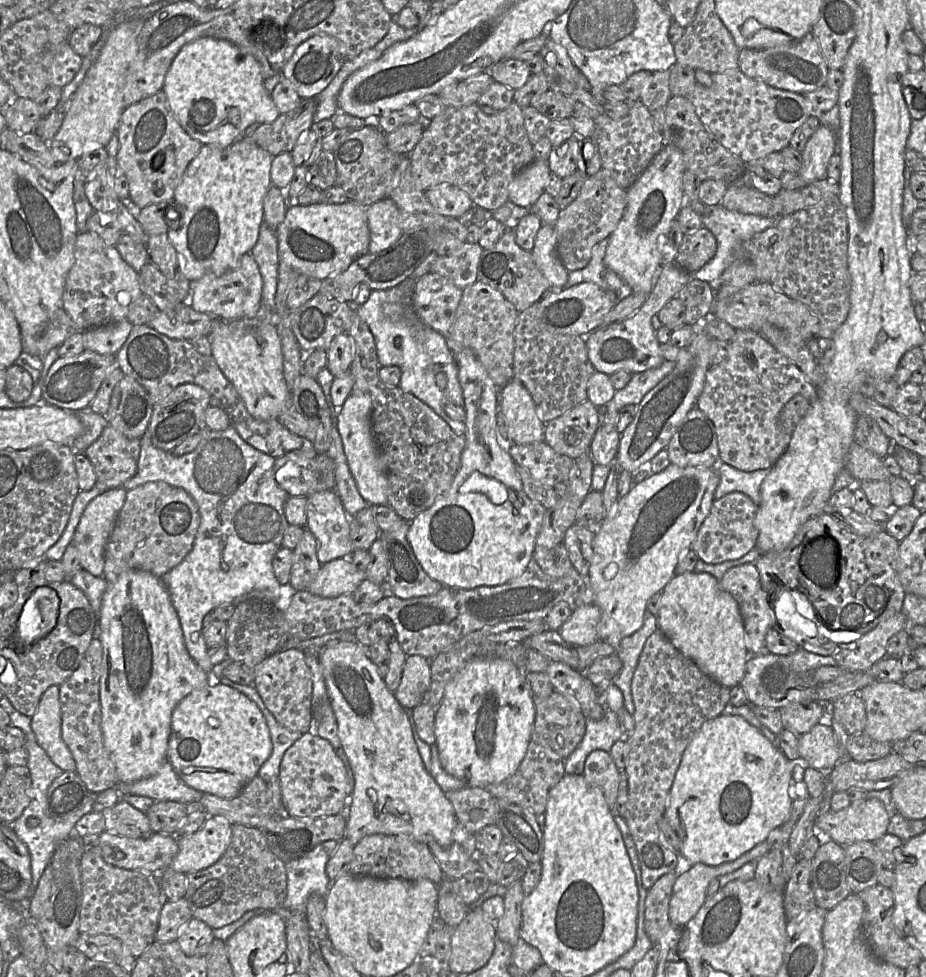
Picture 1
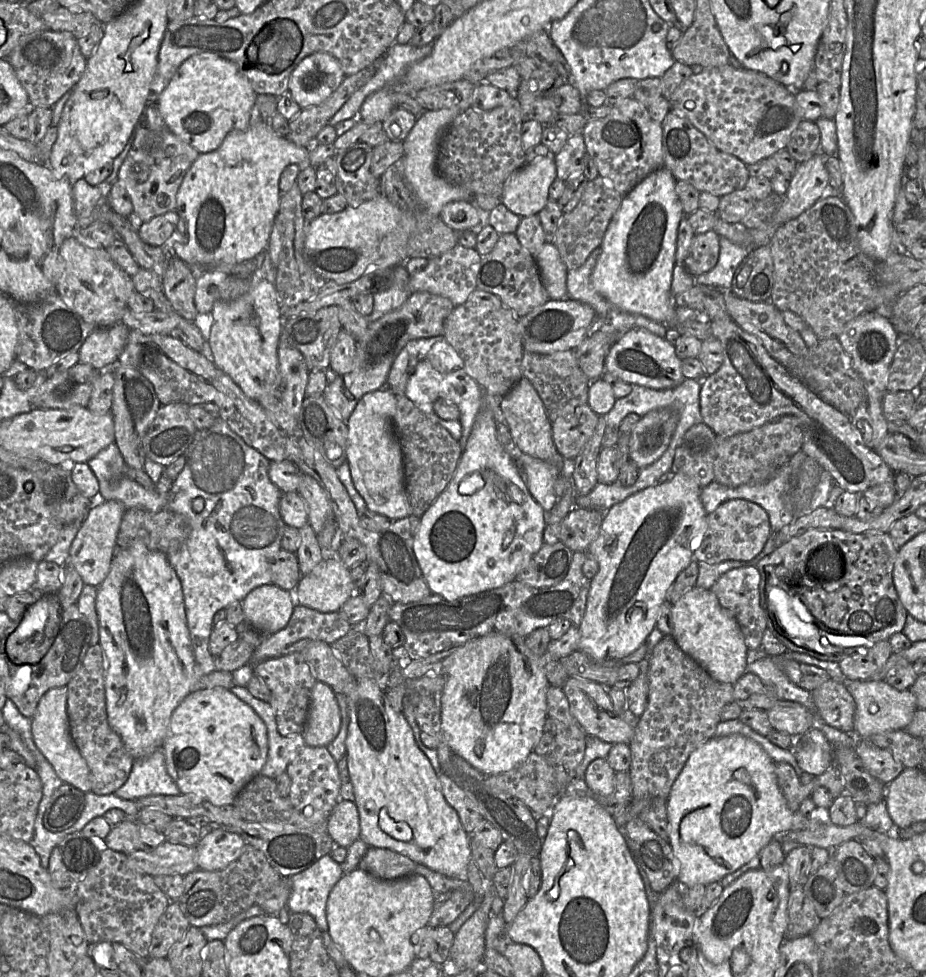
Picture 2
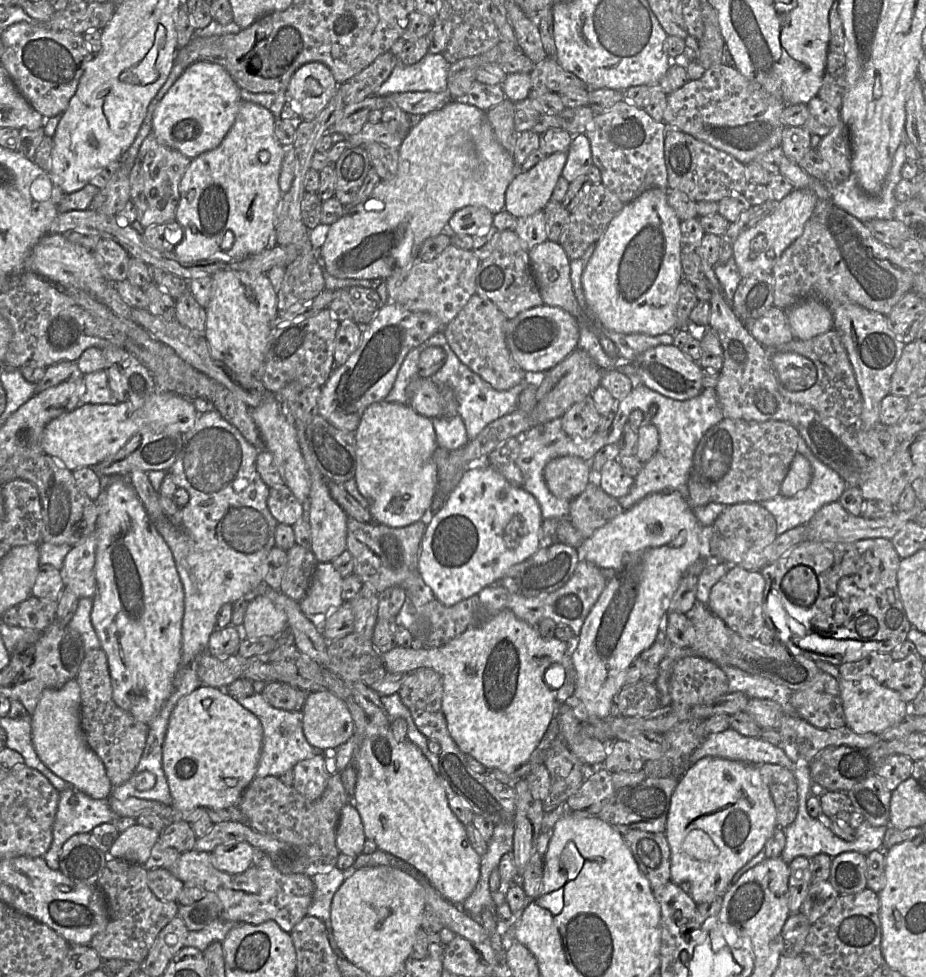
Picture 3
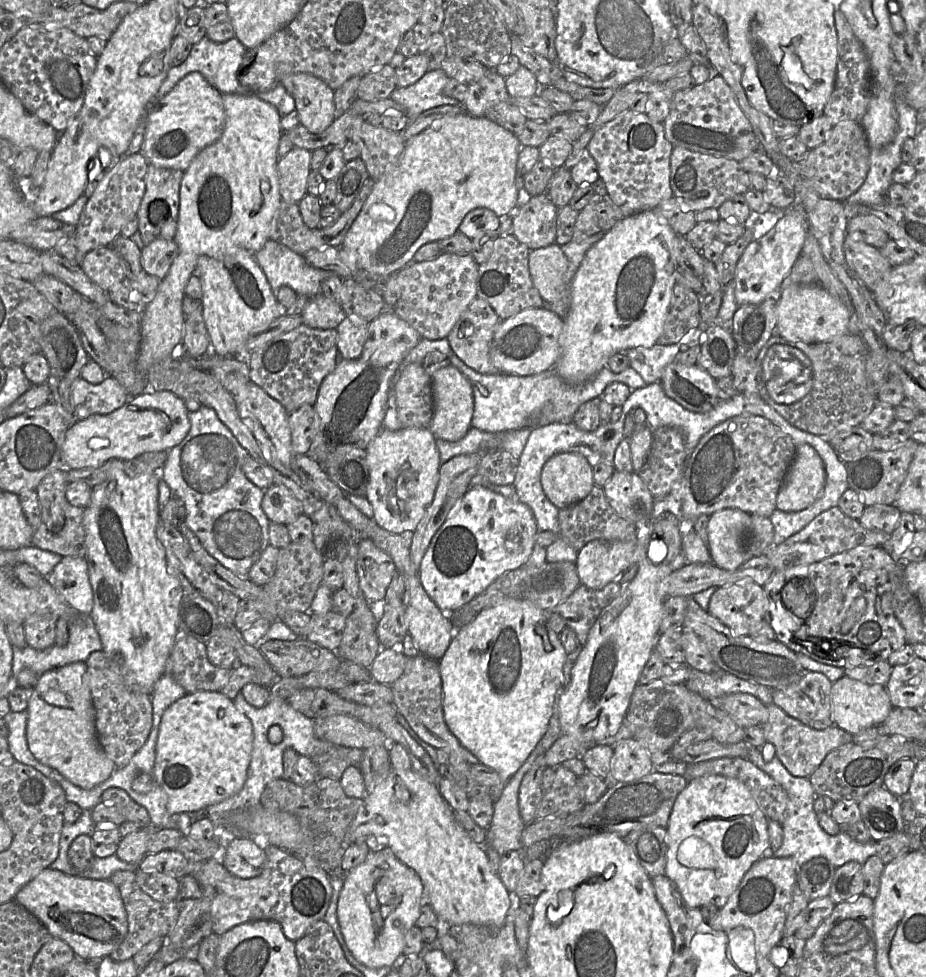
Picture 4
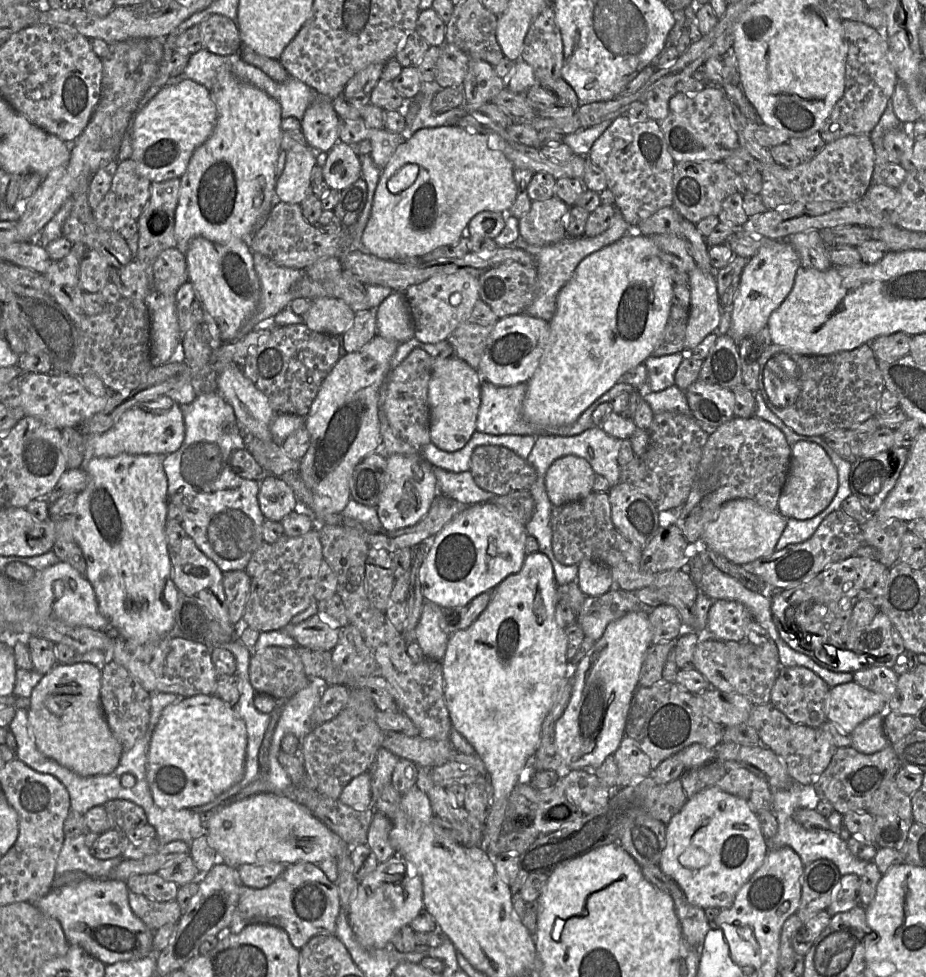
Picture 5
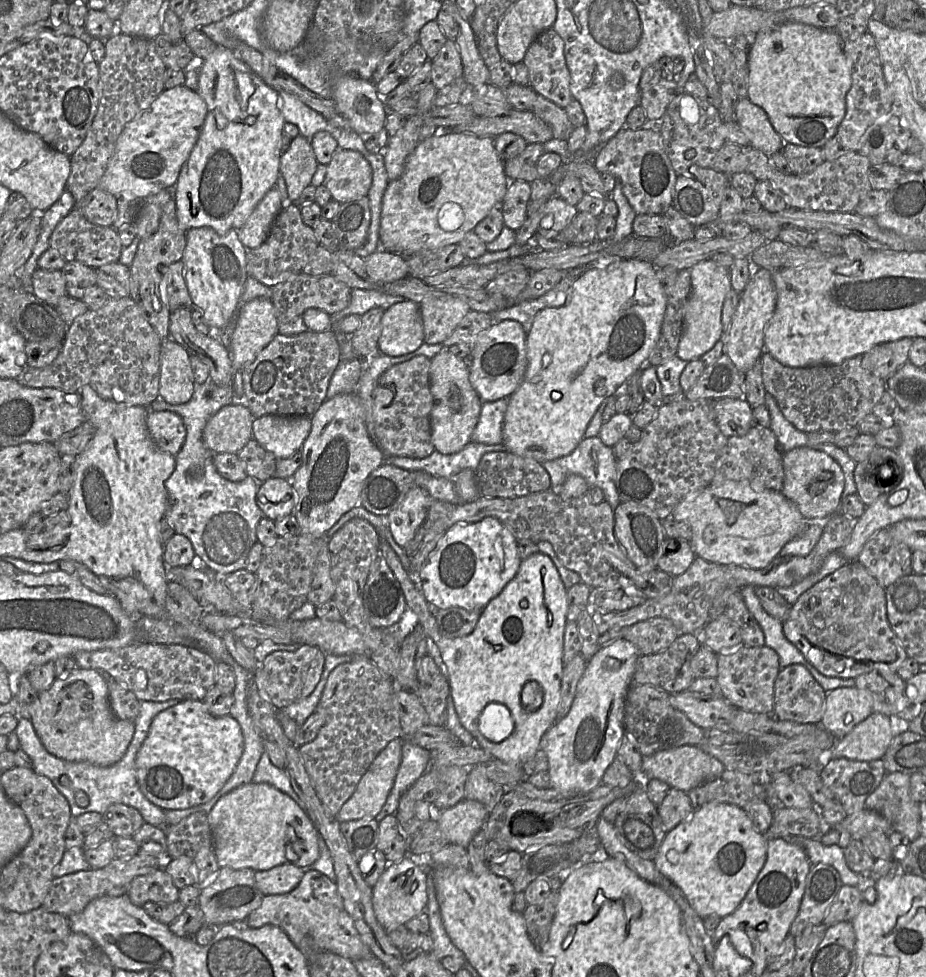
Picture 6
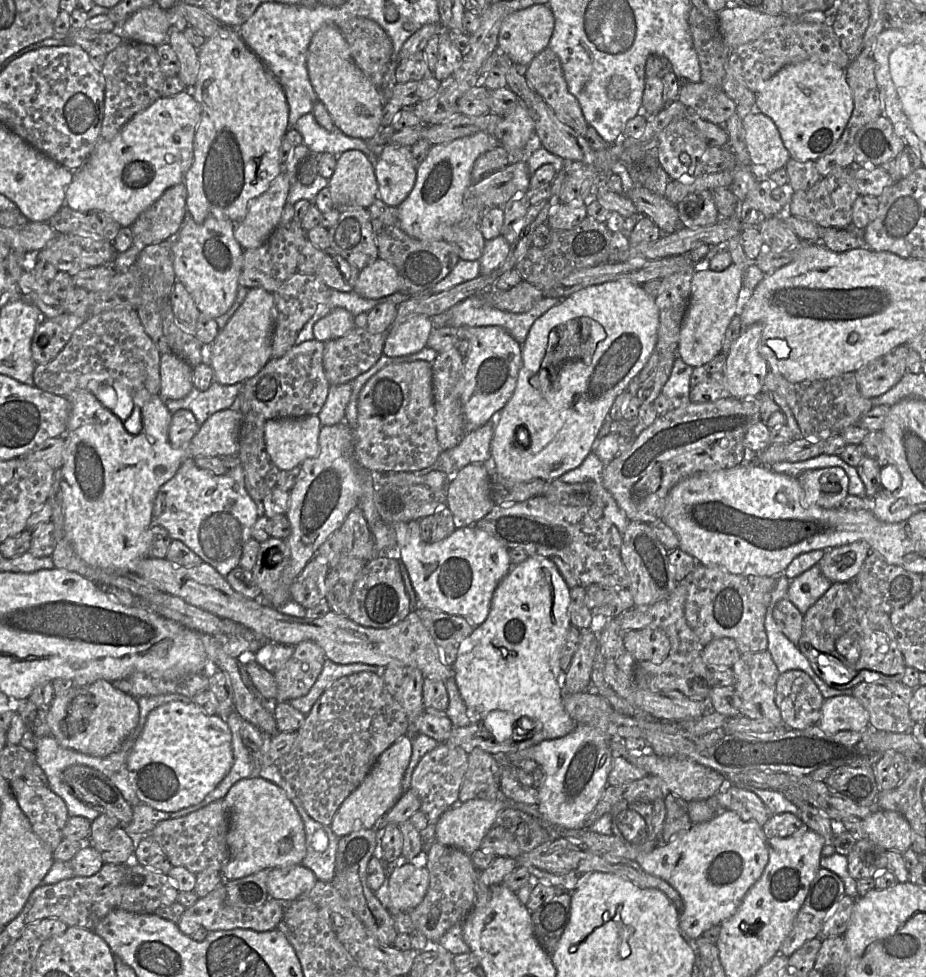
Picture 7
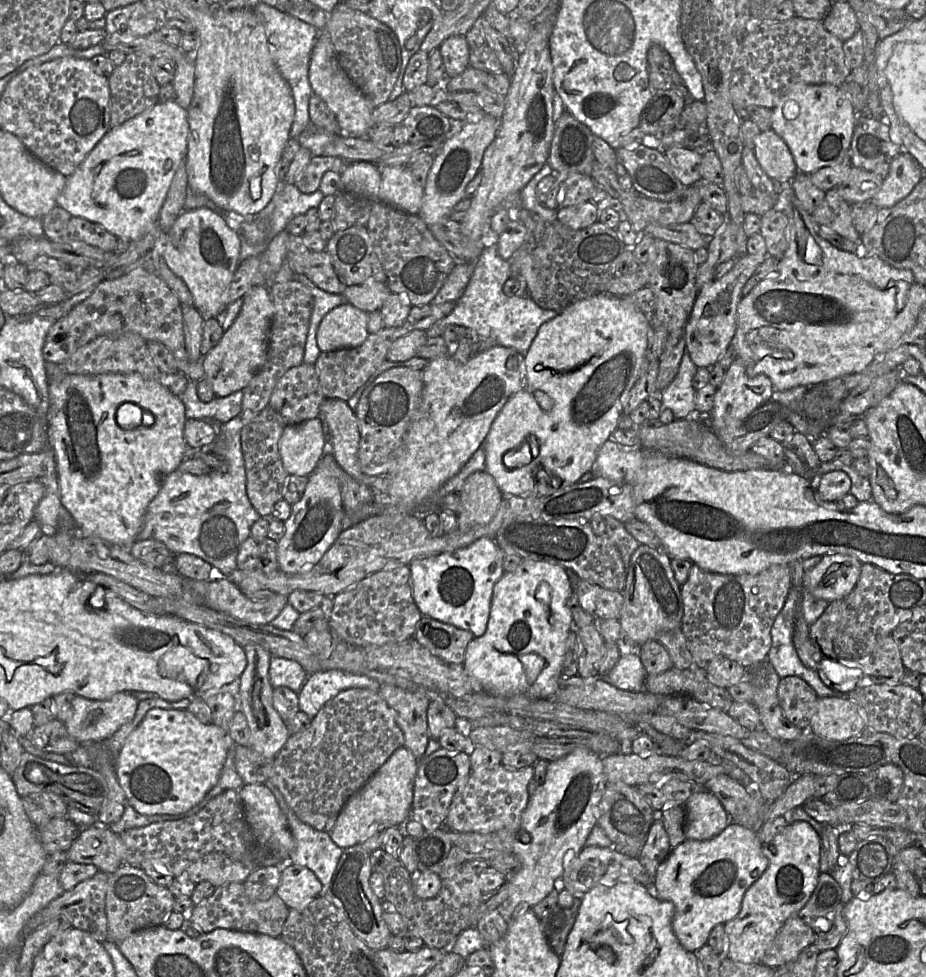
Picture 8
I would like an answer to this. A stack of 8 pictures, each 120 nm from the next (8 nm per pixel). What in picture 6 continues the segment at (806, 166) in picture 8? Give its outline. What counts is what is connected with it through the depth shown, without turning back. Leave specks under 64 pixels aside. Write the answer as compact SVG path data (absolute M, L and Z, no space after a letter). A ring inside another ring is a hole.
M786 23L759 32L749 49L747 97L765 111L785 144L822 148L836 134L845 116L846 95L850 88L851 72L844 52L844 41L836 30Z

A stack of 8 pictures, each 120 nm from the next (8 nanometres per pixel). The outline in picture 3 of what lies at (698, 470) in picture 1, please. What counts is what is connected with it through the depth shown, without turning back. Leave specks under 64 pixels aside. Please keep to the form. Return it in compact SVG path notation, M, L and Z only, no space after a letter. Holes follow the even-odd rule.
M678 492L647 495L630 509L613 518L585 539L576 549L579 560L594 563L601 569L613 569L614 577L586 617L572 656L576 671L573 696L589 715L607 718L614 711L614 698L625 686L627 670L636 658L647 650L663 630L669 603L681 579L700 557L701 524L689 502Z

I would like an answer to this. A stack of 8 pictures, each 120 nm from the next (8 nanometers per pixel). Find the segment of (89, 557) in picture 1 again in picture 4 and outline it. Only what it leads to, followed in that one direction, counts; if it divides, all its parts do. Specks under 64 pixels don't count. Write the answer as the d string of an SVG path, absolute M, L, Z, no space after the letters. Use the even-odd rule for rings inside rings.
M63 557L46 579L72 610L80 614L91 614L94 596L87 558Z

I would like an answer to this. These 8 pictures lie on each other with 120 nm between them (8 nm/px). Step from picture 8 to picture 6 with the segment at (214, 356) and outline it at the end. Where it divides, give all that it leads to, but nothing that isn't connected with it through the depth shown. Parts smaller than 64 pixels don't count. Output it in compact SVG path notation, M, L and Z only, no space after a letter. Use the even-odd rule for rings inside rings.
M256 298L239 310L229 348L235 371L252 363L278 333L278 320L272 299Z

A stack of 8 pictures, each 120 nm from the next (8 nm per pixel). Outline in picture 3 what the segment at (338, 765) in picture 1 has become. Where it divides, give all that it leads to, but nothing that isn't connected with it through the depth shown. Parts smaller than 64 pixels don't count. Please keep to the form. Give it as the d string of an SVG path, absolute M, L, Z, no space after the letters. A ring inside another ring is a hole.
M323 754L300 761L292 770L292 786L308 801L314 801L323 794L331 776L326 770L326 757Z

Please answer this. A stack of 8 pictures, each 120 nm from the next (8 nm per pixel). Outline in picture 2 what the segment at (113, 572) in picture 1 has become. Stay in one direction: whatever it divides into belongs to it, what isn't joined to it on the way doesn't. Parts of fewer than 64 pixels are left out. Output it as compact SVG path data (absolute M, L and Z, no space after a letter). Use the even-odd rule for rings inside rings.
M127 509L121 520L116 550L127 548L140 538L150 550L177 552L190 534L190 525L181 514L168 509L149 512Z

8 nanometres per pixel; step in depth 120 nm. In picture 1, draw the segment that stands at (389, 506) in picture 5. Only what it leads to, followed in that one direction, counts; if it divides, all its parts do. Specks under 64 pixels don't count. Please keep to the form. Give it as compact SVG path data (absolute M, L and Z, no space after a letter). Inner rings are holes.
M351 393L336 416L336 425L342 438L349 469L360 495L368 505L387 505L388 479L372 432L371 412L372 400L369 394Z

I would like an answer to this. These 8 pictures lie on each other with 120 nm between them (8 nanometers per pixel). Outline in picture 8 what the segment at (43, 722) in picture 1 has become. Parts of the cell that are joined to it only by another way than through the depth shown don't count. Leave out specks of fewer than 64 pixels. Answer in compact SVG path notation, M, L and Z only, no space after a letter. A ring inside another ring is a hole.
M118 692L107 700L76 695L73 715L64 725L78 743L96 743L112 737L135 716L139 700L129 692Z

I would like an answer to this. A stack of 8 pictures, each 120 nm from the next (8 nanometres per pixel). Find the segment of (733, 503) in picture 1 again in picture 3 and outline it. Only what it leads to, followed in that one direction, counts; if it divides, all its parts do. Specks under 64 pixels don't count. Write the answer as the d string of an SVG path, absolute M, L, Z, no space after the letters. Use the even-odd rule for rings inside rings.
M753 503L727 506L711 525L710 558L748 571L760 571L766 565L764 551L777 537L774 517Z

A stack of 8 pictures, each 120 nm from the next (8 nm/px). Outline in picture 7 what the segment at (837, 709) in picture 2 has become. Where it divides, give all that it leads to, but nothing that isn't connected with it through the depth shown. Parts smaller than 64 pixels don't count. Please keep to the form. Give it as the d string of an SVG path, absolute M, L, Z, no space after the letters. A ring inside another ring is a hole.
M790 670L779 675L775 703L783 725L804 730L817 725L824 698L815 682L801 670Z

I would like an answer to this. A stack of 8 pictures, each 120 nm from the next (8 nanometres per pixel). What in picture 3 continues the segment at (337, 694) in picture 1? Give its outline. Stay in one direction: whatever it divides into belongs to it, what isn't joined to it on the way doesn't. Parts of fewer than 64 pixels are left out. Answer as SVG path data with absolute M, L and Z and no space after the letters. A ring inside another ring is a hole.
M370 722L367 726L357 756L356 784L351 804L361 817L366 839L375 842L378 850L412 865L452 904L462 904L472 894L480 877L481 857L473 849L465 826L451 810L428 759L408 739L397 741L390 725L379 727Z

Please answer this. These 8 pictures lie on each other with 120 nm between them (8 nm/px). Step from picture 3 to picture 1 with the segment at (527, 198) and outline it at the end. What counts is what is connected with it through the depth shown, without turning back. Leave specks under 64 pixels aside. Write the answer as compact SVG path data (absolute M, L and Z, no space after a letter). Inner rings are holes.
M534 160L510 182L509 200L518 206L531 209L545 192L550 173L548 161Z

